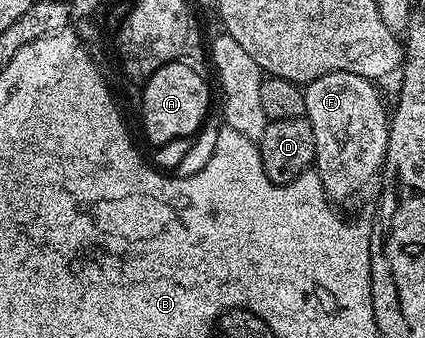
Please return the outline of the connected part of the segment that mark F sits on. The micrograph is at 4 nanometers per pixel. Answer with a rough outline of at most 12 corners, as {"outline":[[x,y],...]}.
{"outline":[[371,81],[305,85],[314,163],[331,201],[379,175],[388,108]]}

